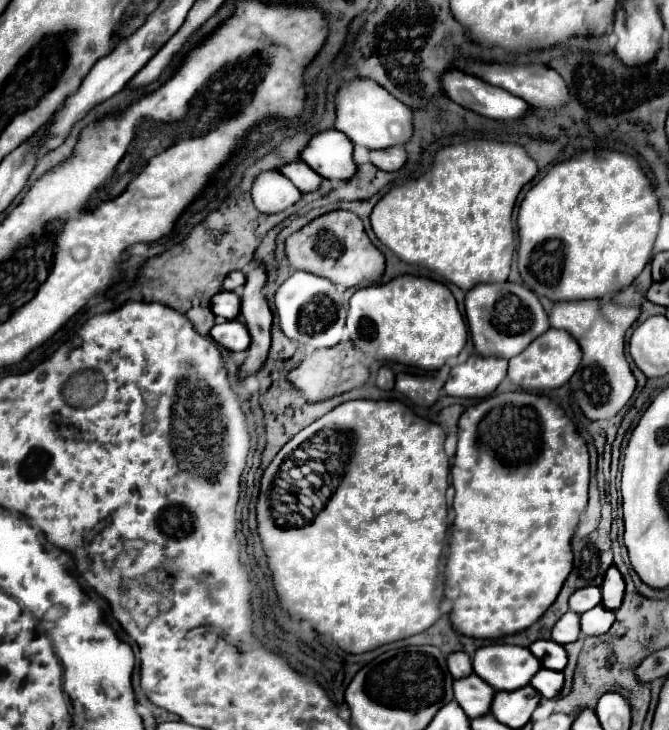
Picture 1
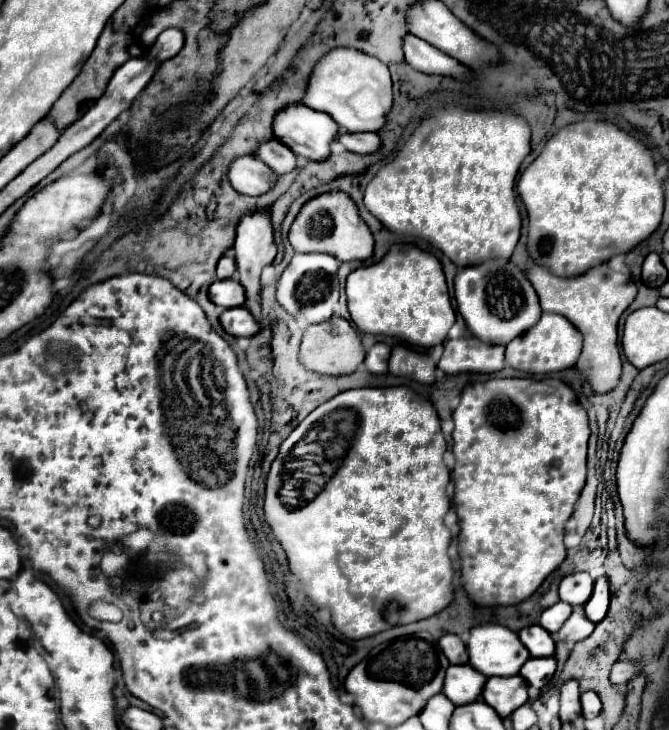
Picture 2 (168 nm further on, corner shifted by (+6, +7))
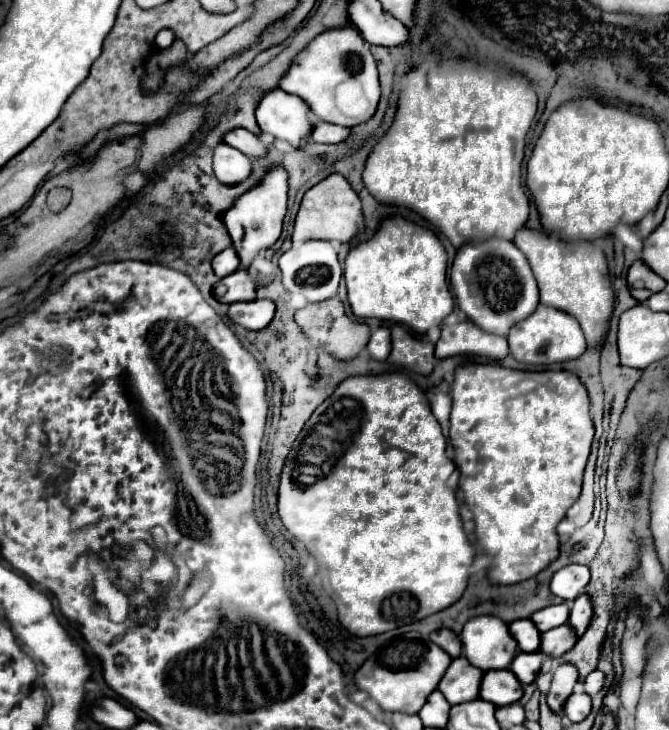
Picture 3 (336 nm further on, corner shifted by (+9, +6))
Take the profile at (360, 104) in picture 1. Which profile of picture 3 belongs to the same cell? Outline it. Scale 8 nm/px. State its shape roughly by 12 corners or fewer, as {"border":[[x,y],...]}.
{"border":[[352,26],[318,34],[280,88],[318,120],[364,124],[378,70]]}

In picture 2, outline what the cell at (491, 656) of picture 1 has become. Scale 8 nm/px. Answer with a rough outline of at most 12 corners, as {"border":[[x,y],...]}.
{"border":[[477,625],[469,663],[485,677],[519,675],[531,657],[503,625]]}

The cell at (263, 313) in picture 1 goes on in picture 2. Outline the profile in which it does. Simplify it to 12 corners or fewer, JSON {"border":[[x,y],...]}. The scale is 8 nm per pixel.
{"border":[[269,213],[237,225],[237,281],[247,303],[261,293],[261,271],[277,247]]}

